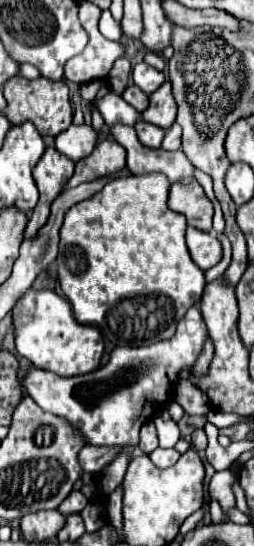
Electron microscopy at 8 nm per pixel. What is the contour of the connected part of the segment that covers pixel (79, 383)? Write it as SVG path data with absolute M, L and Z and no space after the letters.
M191 307L185 319L181 319L177 325L177 333L171 339L163 339L147 347L115 347L107 365L81 377L61 379L55 373L31 365L23 379L23 389L41 409L65 417L73 427L81 429L91 445L135 447L139 443L141 429L137 419L143 413L147 395L153 395L153 401L165 405L173 395L173 387L179 381L181 371L193 371L193 365L203 351L207 337L209 335L201 311Z

